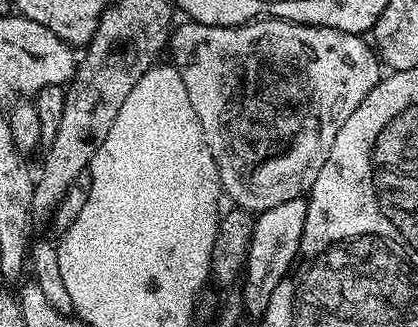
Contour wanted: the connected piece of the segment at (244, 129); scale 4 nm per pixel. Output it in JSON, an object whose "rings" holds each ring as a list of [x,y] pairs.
{"rings":[[[261,17],[251,23],[241,23],[239,27],[219,27],[195,21],[184,21],[170,35],[171,66],[182,77],[182,85],[186,85],[186,94],[190,97],[190,105],[194,105],[194,113],[198,113],[198,125],[202,125],[202,133],[206,137],[206,145],[216,162],[220,174],[220,185],[225,196],[233,199],[235,206],[242,211],[259,213],[266,209],[274,209],[274,205],[282,205],[282,201],[294,201],[307,196],[312,190],[318,173],[322,173],[322,165],[330,157],[330,149],[334,141],[341,138],[346,117],[362,105],[364,98],[380,84],[382,64],[367,38],[351,35],[345,31],[335,31],[329,27],[315,27],[309,23],[291,23],[289,19]]]}

